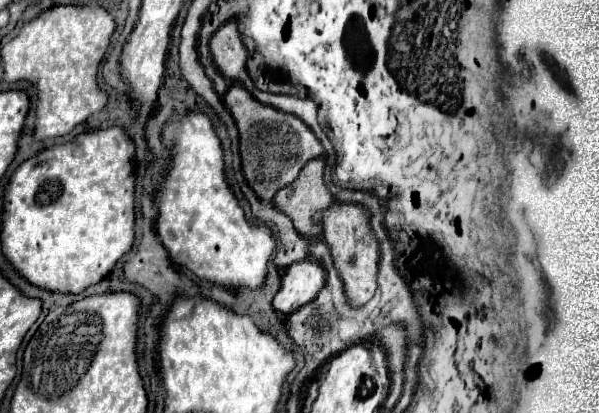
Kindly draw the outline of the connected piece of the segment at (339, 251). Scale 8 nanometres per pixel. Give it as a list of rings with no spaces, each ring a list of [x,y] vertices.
[[[333,203],[327,211],[321,213],[323,223],[323,241],[329,245],[335,269],[343,281],[345,297],[351,307],[365,305],[377,289],[377,265],[379,265],[379,243],[369,225],[369,213],[359,205]]]

